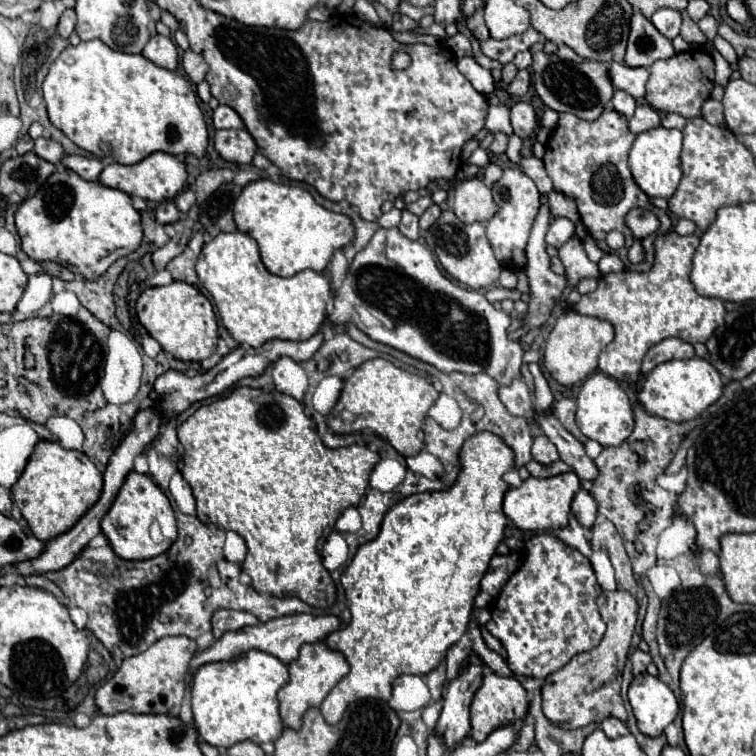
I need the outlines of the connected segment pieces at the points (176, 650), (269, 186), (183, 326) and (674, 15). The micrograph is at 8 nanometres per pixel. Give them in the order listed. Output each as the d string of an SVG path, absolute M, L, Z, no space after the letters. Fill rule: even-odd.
M166 636L154 642L146 652L126 658L118 672L98 688L96 706L102 714L168 714L178 716L180 702L186 690L186 672L188 664L198 650L196 642L186 636Z
M268 178L244 186L234 204L234 222L240 232L250 234L258 242L268 272L284 278L302 270L322 272L332 254L354 240L354 224L350 216L326 210L300 186L288 186Z
M174 282L168 286L148 288L140 294L136 302L136 316L148 334L160 342L164 352L172 354L178 360L202 362L210 358L216 350L218 340L218 322L210 300L192 284Z
M662 8L658 12L654 12L654 16L650 18L652 24L660 30L660 34L664 34L666 38L676 38L680 34L680 12L672 10L672 8Z

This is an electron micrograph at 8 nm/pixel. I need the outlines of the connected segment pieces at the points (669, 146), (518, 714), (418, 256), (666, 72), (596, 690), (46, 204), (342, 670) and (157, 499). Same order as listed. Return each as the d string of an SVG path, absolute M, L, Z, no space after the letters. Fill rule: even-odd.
M658 126L654 130L646 130L636 136L632 150L630 150L628 166L634 176L634 182L638 184L638 188L644 194L648 194L650 198L666 198L668 200L676 192L678 182L682 178L680 148L682 148L682 132L680 130L668 130L668 128Z
M488 674L482 678L482 686L476 690L474 700L470 704L470 724L472 724L472 738L476 742L482 742L492 730L520 722L524 714L528 712L528 700L526 700L526 690L514 676L498 676L498 674Z
M378 228L378 232L372 236L370 244L356 254L354 262L350 264L348 276L342 282L338 296L334 296L334 306L326 316L324 324L338 326L338 324L356 324L364 334L368 334L372 340L382 342L386 346L392 346L412 358L418 358L426 364L436 366L440 372L462 372L462 374L488 374L498 384L510 384L510 380L520 376L520 364L524 350L518 342L508 340L508 326L510 316L496 306L492 306L484 294L462 288L460 284L448 280L436 266L436 260L428 246L408 240L400 234L398 228ZM362 304L378 322L376 326L366 326L354 306Z
M688 50L680 52L668 60L656 60L650 68L650 78L646 84L646 102L654 106L658 112L668 114L676 112L684 118L696 118L700 116L700 108L704 100L710 98L714 90L714 62L712 56L704 50Z
M612 590L612 592L602 592L598 596L598 610L608 626L602 642L594 650L580 652L566 666L552 672L542 686L544 716L552 724L566 730L576 730L588 724L600 724L608 716L614 716L622 722L626 722L628 718L620 696L620 682L622 682L622 670L628 658L634 626L636 626L638 604L630 592Z
M72 170L54 172L44 182L44 186L36 192L36 196L32 196L20 204L20 208L16 212L16 228L22 238L22 250L32 260L38 260L38 262L52 260L62 266L76 266L70 270L74 274L84 274L84 278L88 278L88 280L102 276L102 272L106 272L112 262L128 256L142 242L140 212L132 206L132 196L122 190L102 186L100 182L88 182Z
M324 640L314 642L314 644L304 644L300 648L300 656L288 664L290 668L290 682L278 692L280 700L280 716L284 726L290 728L300 728L302 716L310 706L320 706L322 700L328 696L328 692L350 672L350 666L342 652L332 650L326 646Z
M130 472L126 476L124 486L100 526L114 554L122 560L148 560L160 556L176 541L176 518L170 500L150 476L138 472ZM155 532L160 532L160 537Z

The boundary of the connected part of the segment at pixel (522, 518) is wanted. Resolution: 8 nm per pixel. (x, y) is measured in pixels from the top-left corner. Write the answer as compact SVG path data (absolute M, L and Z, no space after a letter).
M574 472L550 476L550 478L528 478L522 482L520 488L510 488L504 494L502 512L508 520L520 530L558 530L566 526L568 514L570 514L570 502L574 494L580 490L580 478Z

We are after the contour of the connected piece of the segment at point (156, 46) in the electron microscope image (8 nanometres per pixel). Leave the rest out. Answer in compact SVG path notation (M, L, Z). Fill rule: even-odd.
M156 34L154 38L150 38L150 42L146 44L144 52L142 52L150 62L154 62L156 66L162 66L166 70L176 70L178 68L178 48L176 44L166 38Z

